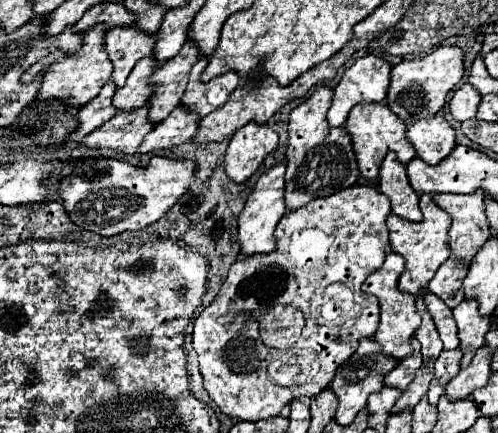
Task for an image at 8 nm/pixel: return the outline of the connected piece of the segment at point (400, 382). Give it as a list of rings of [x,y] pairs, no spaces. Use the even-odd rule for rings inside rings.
[[[413,338],[411,344],[413,344],[413,348],[415,348],[413,354],[407,356],[407,360],[401,360],[399,366],[397,366],[395,370],[391,370],[391,372],[385,376],[385,386],[393,386],[393,388],[399,388],[399,390],[405,390],[405,388],[411,384],[411,380],[413,380],[417,368],[421,366],[419,342]]]

